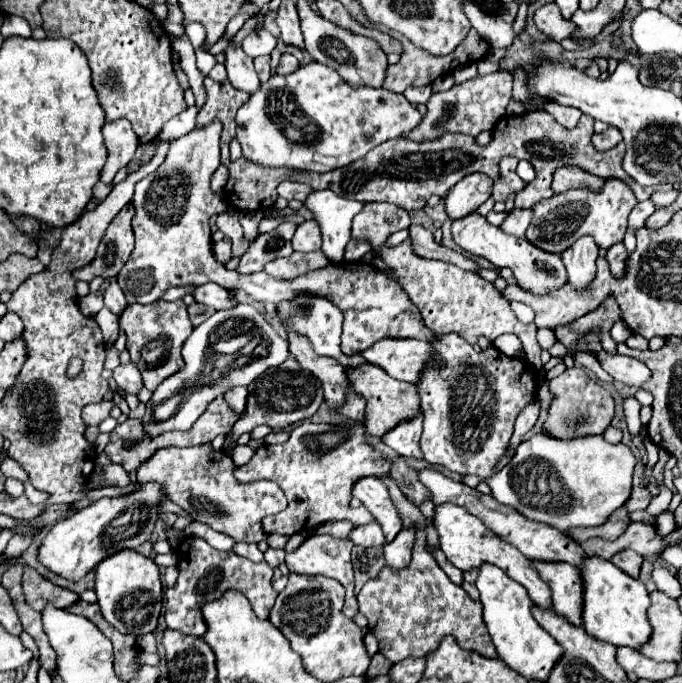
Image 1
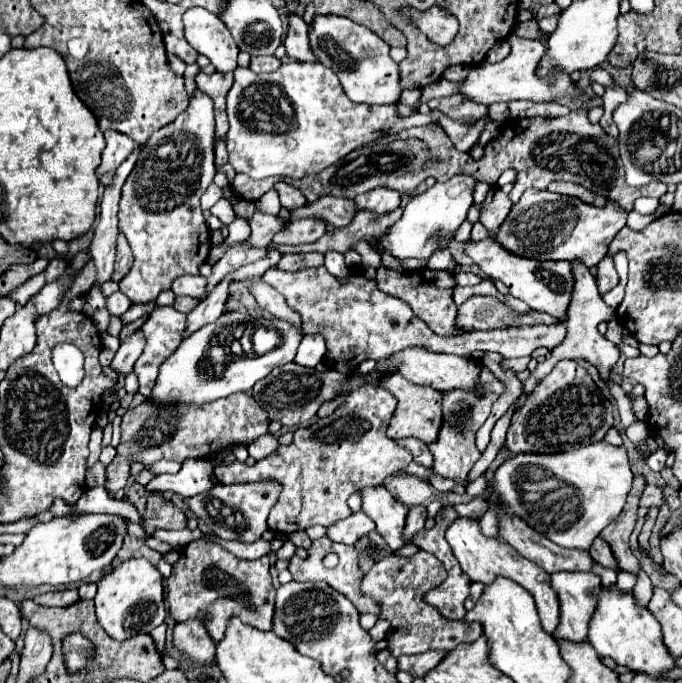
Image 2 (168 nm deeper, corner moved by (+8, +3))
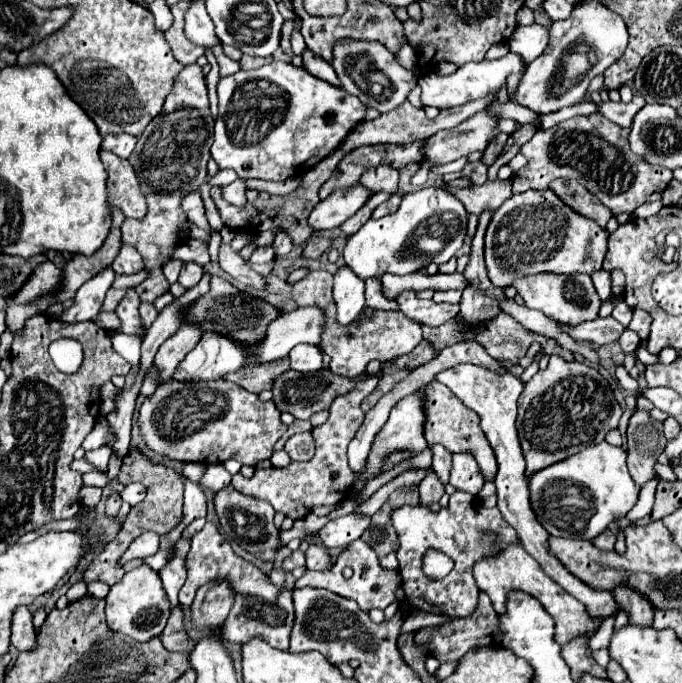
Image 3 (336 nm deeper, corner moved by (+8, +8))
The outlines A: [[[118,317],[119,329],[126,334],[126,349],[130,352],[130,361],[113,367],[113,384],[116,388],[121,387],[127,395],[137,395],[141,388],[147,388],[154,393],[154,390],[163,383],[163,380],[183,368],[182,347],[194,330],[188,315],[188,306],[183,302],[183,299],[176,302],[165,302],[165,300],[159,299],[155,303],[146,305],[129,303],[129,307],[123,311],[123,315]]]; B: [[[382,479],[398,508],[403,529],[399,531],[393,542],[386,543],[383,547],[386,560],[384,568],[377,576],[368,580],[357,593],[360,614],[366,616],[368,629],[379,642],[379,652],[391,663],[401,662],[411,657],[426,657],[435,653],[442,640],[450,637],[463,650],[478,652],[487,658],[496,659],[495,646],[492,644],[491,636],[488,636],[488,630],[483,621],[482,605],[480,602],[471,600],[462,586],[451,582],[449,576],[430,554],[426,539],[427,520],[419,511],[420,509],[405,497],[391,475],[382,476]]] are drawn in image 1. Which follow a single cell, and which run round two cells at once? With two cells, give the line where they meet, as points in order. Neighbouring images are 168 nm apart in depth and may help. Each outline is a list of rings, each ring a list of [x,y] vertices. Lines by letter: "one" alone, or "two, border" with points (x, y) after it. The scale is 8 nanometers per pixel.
A: two, border (130, 361), (132, 360), (140, 371), (144, 387)
B: two, border (403, 527), (408, 524), (416, 526), (410, 559), (400, 568), (386, 565)

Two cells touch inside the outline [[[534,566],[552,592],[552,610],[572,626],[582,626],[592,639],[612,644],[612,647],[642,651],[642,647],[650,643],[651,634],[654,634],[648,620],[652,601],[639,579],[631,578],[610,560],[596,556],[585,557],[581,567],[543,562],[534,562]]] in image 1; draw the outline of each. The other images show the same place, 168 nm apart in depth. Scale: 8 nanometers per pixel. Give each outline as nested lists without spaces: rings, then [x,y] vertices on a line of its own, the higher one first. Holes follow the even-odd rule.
[[[585,557],[580,569],[584,584],[584,631],[600,643],[642,651],[642,647],[650,643],[651,634],[654,634],[648,620],[652,601],[647,588],[639,579],[631,578],[607,559]]]
[[[534,562],[534,566],[552,592],[552,610],[572,626],[582,626],[584,584],[580,567],[543,562]]]

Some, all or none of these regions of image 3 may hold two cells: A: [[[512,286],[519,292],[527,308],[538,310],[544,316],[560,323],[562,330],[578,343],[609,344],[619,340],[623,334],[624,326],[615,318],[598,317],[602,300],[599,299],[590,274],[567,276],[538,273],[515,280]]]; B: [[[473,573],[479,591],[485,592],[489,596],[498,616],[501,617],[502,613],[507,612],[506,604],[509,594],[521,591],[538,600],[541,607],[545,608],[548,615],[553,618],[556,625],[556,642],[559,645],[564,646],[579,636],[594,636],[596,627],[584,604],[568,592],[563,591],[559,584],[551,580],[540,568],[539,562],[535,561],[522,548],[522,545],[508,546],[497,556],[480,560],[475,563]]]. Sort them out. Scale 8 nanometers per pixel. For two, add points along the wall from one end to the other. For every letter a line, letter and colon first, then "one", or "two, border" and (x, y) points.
A: two, border (598, 317), (582, 321), (577, 325), (560, 324)
B: one

